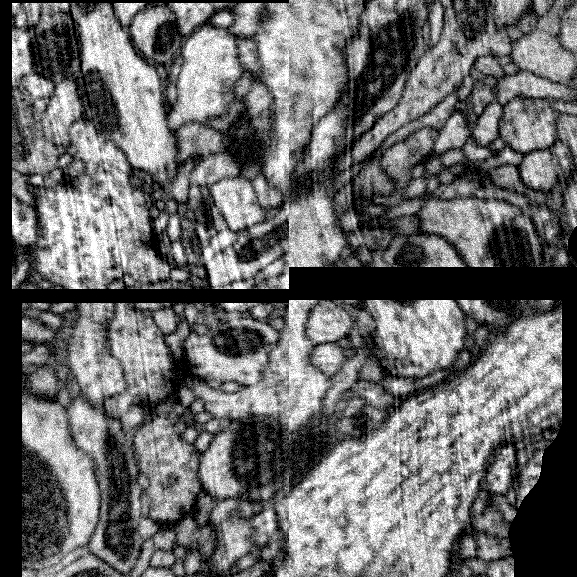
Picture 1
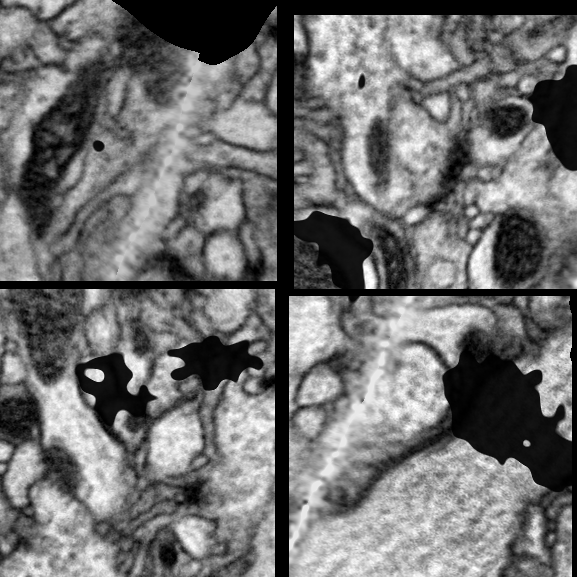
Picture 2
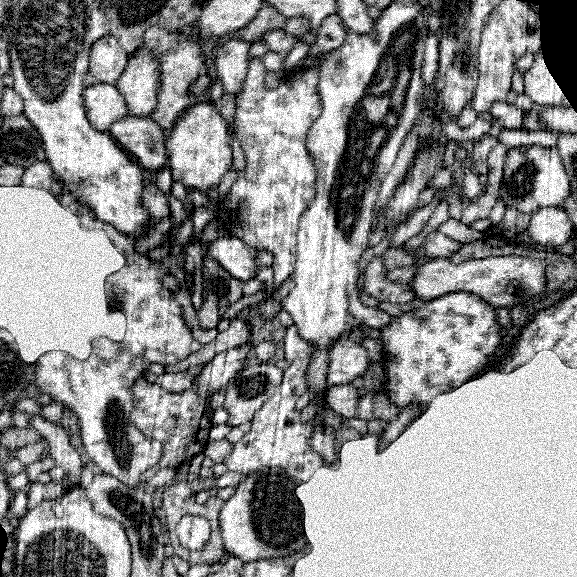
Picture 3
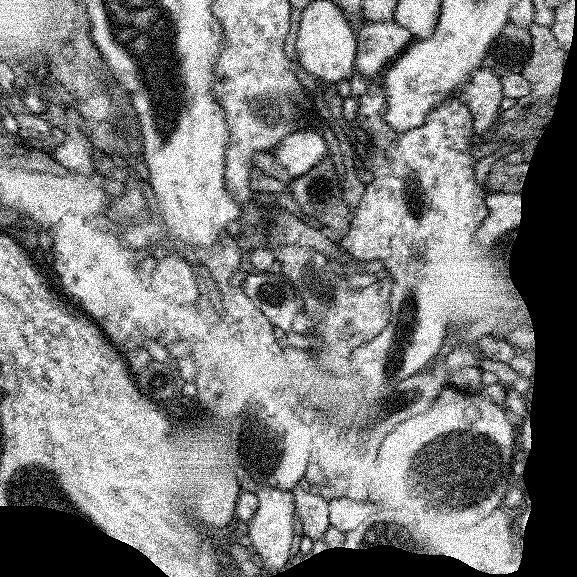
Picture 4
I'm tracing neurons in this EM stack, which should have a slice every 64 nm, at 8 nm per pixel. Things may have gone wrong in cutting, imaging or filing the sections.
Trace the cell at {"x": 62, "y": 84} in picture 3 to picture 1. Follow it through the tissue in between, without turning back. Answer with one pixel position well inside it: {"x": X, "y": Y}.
{"x": 120, "y": 96}

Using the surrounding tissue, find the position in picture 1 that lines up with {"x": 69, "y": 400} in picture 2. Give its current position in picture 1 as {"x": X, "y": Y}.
{"x": 104, "y": 27}

